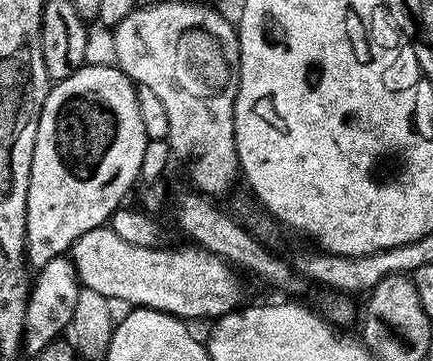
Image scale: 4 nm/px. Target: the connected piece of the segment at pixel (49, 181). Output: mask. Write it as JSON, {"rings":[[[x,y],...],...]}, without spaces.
{"rings":[[[97,63],[80,67],[71,77],[56,80],[45,98],[35,149],[31,157],[31,177],[27,189],[27,229],[25,230],[25,258],[28,266],[40,269],[55,257],[66,254],[83,233],[104,227],[118,207],[126,202],[125,194],[141,177],[143,149],[149,139],[140,116],[137,87],[121,72],[120,67],[104,67]]]}

